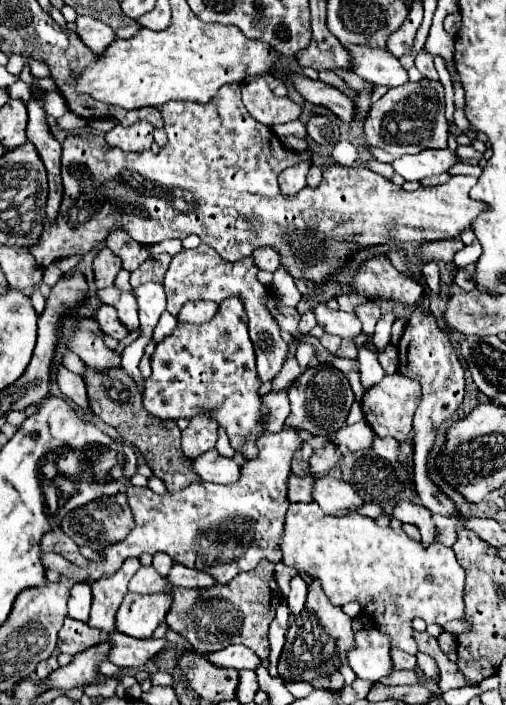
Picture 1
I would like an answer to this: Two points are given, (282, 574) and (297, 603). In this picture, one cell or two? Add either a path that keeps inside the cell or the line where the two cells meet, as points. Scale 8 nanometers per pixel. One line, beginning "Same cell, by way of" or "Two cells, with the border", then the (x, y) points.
Two cells, with the border (285, 599), (289, 596), (289, 592), (291, 592), (291, 584), (289, 584), (291, 578), (299, 572)

